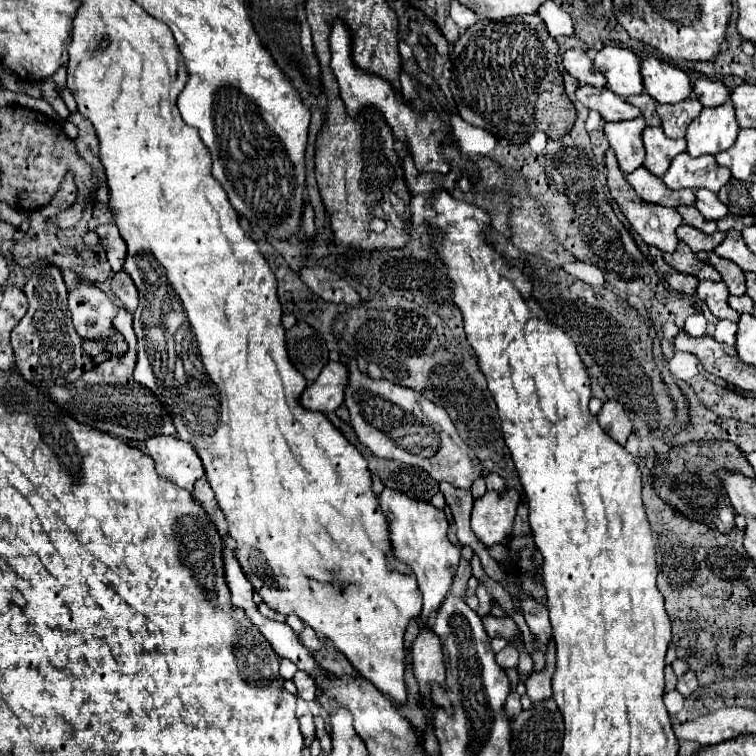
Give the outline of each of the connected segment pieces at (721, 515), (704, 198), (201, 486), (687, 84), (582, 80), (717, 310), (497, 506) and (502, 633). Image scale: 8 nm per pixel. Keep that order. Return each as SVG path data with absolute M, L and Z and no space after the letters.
M706 441L706 443L686 443L672 447L666 455L658 455L654 461L654 487L656 495L664 503L676 507L680 515L690 521L708 525L714 531L730 533L734 529L734 507L728 503L726 489L718 477L718 469L730 467L750 467L746 457L730 441Z
M698 189L696 191L696 209L706 219L712 219L712 221L718 221L718 219L722 219L728 213L726 205L720 203L720 199L716 197L716 193L712 193L708 189Z
M202 477L202 479L196 483L196 487L194 487L194 497L206 507L206 511L208 511L210 515L214 515L214 513L218 511L218 505L216 505L216 501L214 501L214 493L212 493L212 489L210 489L206 477Z
M656 57L642 59L640 73L646 93L658 103L680 103L692 95L690 77L682 69L668 65Z
M568 49L562 59L564 59L566 71L580 85L594 85L594 87L604 87L606 85L604 75L594 67L592 59L586 55L584 49Z
M700 281L698 283L698 289L696 289L696 295L708 305L708 309L712 311L714 317L718 319L730 319L730 321L738 321L740 315L728 307L728 291L726 291L726 285L722 281L714 283L714 281Z
M508 489L504 493L486 491L480 499L474 501L472 507L474 535L486 547L502 543L512 531L518 503L520 503L520 495L514 489Z
M484 615L482 617L482 625L484 625L484 629L488 631L488 637L504 637L504 639L512 639L514 635L516 635L516 631L518 631L518 627L516 627L516 623L512 621L512 619L508 619L508 617L494 617L494 615Z

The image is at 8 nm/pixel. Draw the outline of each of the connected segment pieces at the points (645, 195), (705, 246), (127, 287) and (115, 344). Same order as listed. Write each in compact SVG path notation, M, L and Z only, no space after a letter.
M638 167L632 173L624 175L626 181L636 189L636 193L646 201L654 205L668 205L668 207L680 207L680 205L694 205L694 191L680 189L672 191L664 185L664 181L656 175L652 175L646 167Z
M680 225L678 231L676 231L676 235L678 235L678 239L684 241L694 253L698 253L698 251L712 251L712 249L714 249L718 243L722 243L722 239L726 237L726 233L720 233L720 231L716 231L716 233L712 233L712 235L704 235L702 231L698 231L698 229L690 227L690 225Z
M120 271L120 273L116 273L114 277L112 277L112 281L110 281L110 285L112 285L112 291L114 291L114 295L120 299L120 303L130 311L134 311L136 307L138 307L138 291L136 291L136 285L134 285L134 281L130 279L130 275L126 275L124 271Z
M62 271L66 287L68 287L68 305L72 311L72 319L74 319L74 327L78 331L78 335L82 339L106 339L110 341L110 347L106 349L106 353L110 353L112 357L124 357L124 353L128 351L128 343L122 337L122 333L112 331L112 321L118 313L118 307L114 305L114 301L96 285L86 285L80 281L78 275L74 275L72 271Z

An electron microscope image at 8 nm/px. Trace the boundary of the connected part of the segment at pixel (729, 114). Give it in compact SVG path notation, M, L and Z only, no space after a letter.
M730 101L702 109L702 113L688 125L686 129L686 141L688 141L688 153L692 157L700 155L716 155L730 147L730 143L738 137L738 123L734 115L734 107Z

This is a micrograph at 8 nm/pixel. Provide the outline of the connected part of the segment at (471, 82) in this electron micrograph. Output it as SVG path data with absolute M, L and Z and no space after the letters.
M518 15L510 19L486 19L468 27L454 43L450 55L450 91L460 117L480 129L490 131L496 139L524 143L536 131L544 131L550 139L564 137L576 119L576 109L564 93L562 73L558 69L558 43L550 37L538 15Z

